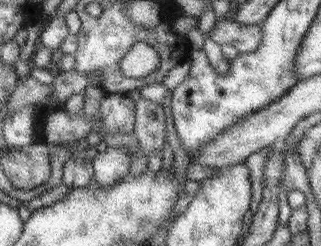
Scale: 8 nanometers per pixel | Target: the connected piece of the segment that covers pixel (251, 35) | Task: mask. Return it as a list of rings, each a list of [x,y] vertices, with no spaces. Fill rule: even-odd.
[[[234,17],[216,18],[215,27],[208,33],[209,39],[215,43],[233,45],[239,53],[255,51],[261,36],[260,24],[239,24]]]

